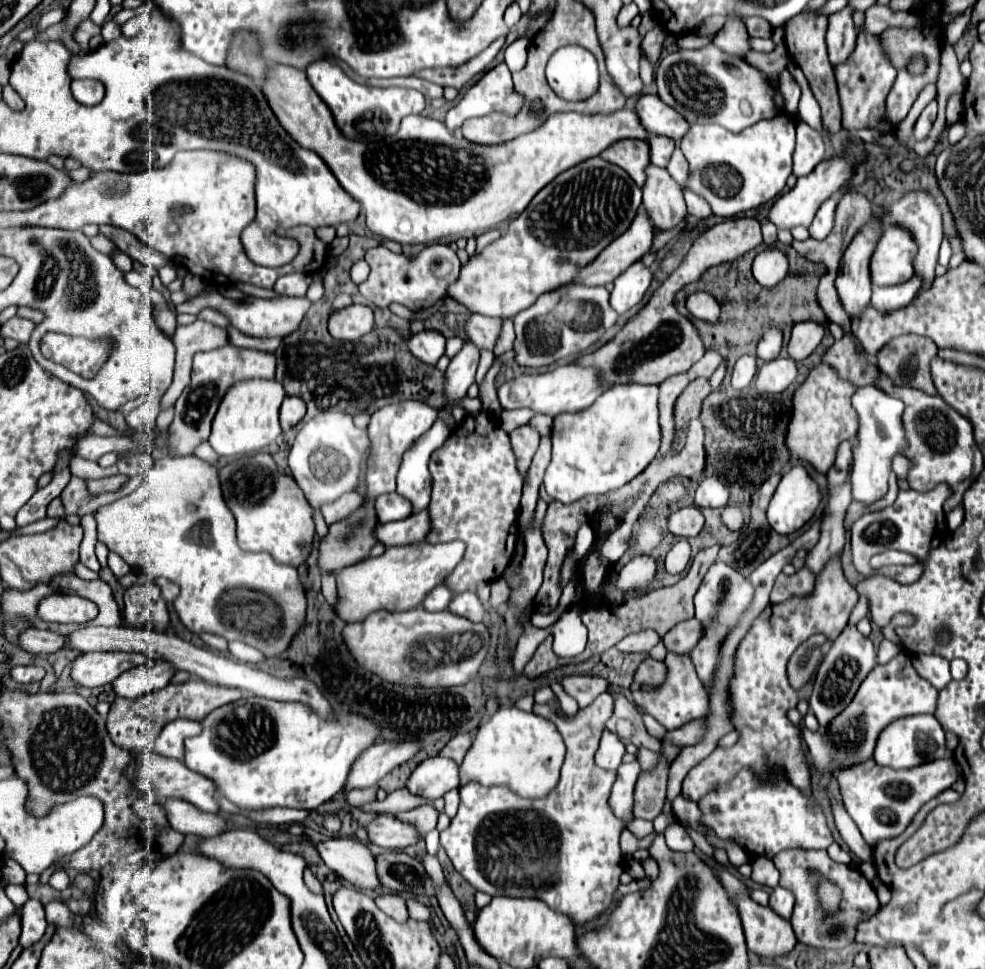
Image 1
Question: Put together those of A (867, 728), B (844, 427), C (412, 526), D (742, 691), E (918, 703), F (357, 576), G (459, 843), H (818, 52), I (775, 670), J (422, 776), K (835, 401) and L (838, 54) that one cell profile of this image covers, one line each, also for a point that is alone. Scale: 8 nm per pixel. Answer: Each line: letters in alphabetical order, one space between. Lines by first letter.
A E
B K
C
D I
F
G
H
J
L

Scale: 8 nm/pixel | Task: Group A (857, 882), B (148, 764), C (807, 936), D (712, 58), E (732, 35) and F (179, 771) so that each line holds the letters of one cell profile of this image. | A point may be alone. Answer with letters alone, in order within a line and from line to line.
A C
B F
D
E

